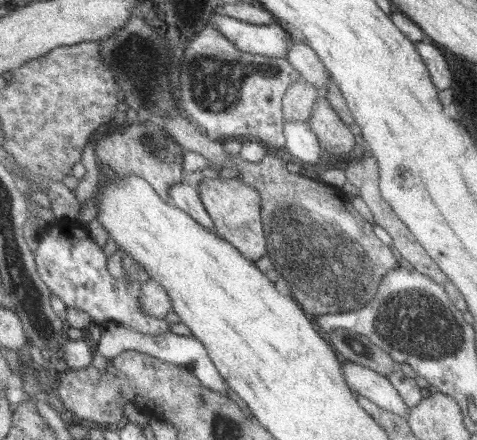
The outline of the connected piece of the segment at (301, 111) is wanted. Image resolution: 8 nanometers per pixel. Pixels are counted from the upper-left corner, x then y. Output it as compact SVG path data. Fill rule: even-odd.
M304 78L294 81L283 96L282 116L286 121L309 122L312 117L314 101L320 94L314 85L308 83Z

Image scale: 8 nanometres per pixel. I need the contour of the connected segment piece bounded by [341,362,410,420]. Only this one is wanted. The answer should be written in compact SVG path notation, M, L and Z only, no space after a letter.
M344 362L341 370L345 382L356 396L368 399L388 412L394 412L402 419L409 418L409 407L386 376L352 362Z

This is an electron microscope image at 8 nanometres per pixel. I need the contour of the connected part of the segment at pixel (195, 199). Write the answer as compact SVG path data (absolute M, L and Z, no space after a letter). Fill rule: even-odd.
M186 182L180 184L172 184L170 186L171 203L189 214L198 224L202 224L204 228L215 232L214 221L210 218L208 211L204 208L201 198L196 187L192 187Z

